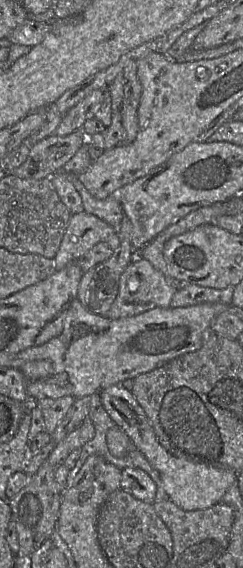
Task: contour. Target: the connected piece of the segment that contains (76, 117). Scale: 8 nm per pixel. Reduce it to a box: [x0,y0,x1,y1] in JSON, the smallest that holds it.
[54,87,109,136]

